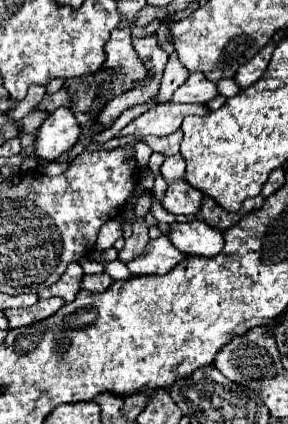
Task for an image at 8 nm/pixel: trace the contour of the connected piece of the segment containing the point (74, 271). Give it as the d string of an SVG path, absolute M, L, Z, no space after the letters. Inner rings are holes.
M79 263L69 265L69 269L61 275L61 281L57 281L57 285L49 285L49 289L43 289L39 293L39 297L63 297L65 301L73 301L75 295L79 293L79 283L83 277L83 269Z

